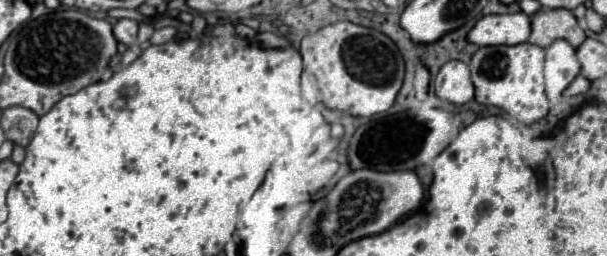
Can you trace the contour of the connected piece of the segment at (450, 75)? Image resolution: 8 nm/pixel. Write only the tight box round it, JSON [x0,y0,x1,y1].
[435,60,473,106]

